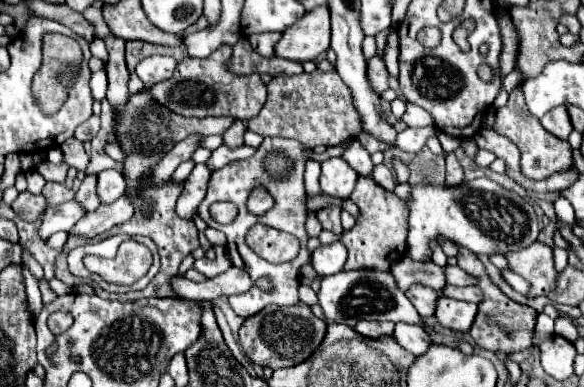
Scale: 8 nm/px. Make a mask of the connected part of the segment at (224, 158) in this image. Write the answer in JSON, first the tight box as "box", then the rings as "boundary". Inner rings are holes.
{"box":[205,145,257,171],"boundary":[[[221,145],[219,149],[215,149],[215,151],[211,153],[211,157],[209,157],[209,161],[207,161],[205,165],[209,167],[209,171],[217,171],[217,169],[225,167],[225,165],[231,163],[231,161],[241,161],[241,159],[253,157],[255,151],[257,151],[257,149],[253,149],[253,147],[247,145],[241,147],[241,149],[235,149],[235,151],[233,151],[233,149],[227,149],[225,145]]]}

